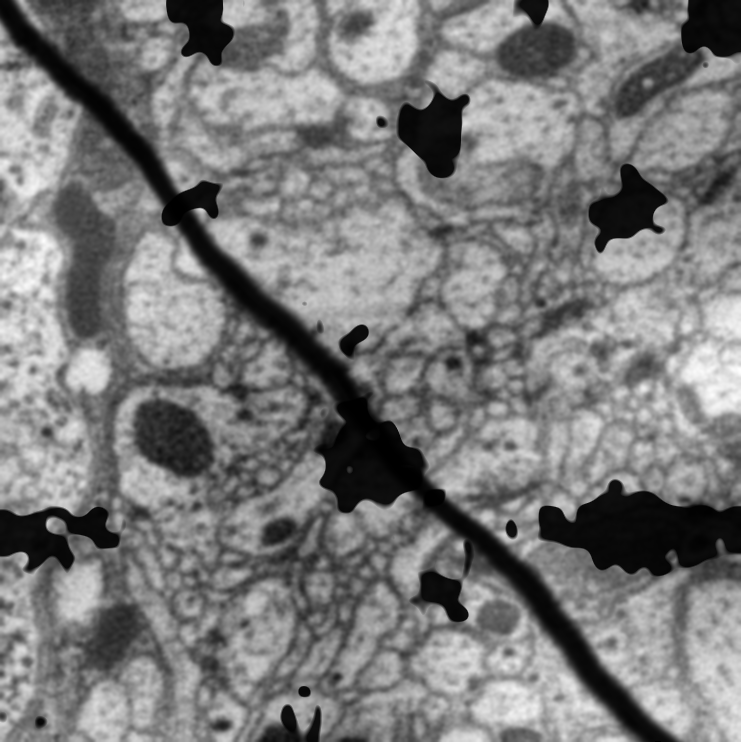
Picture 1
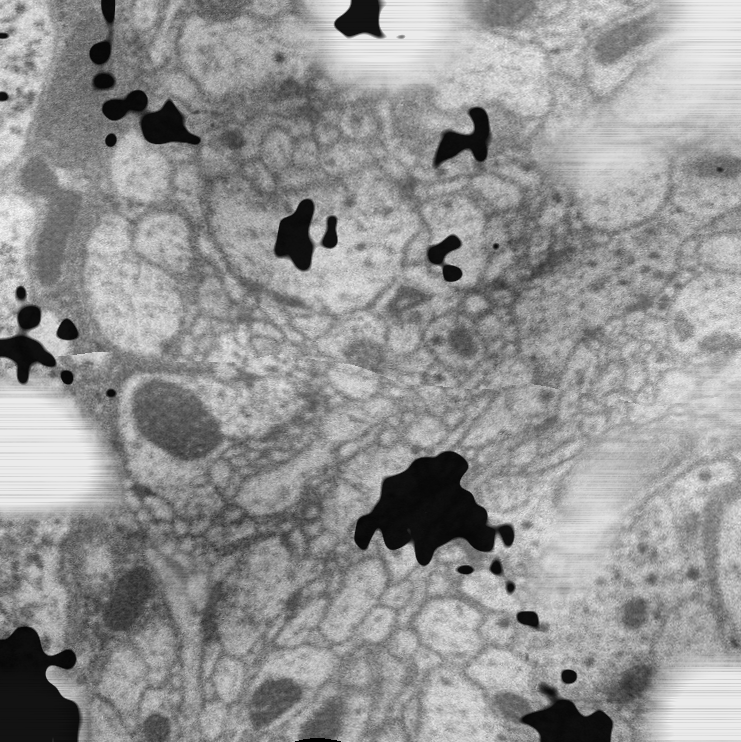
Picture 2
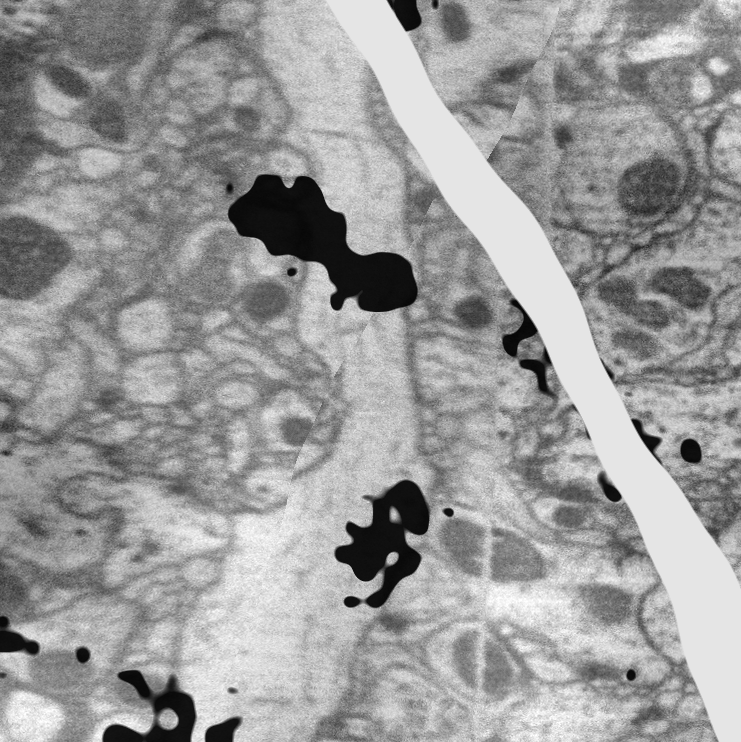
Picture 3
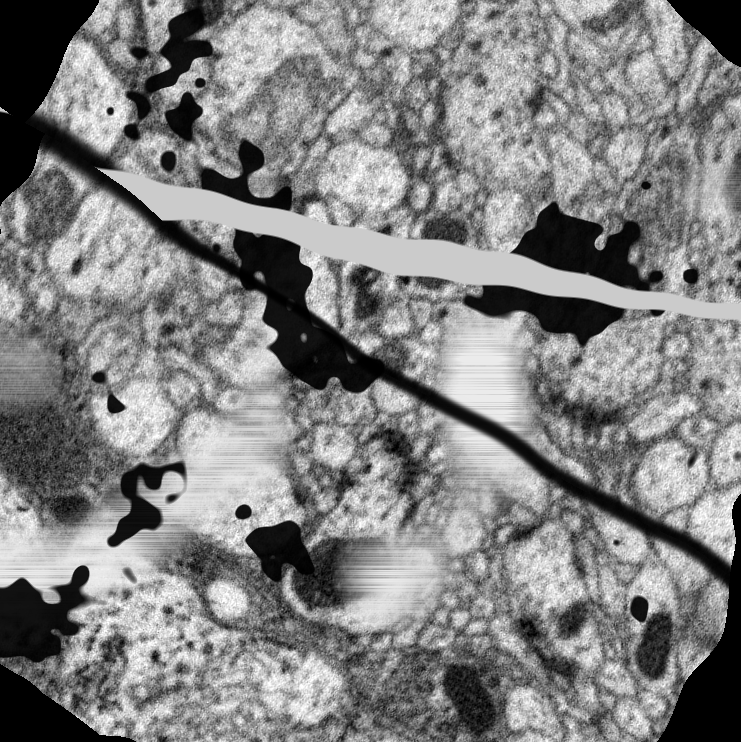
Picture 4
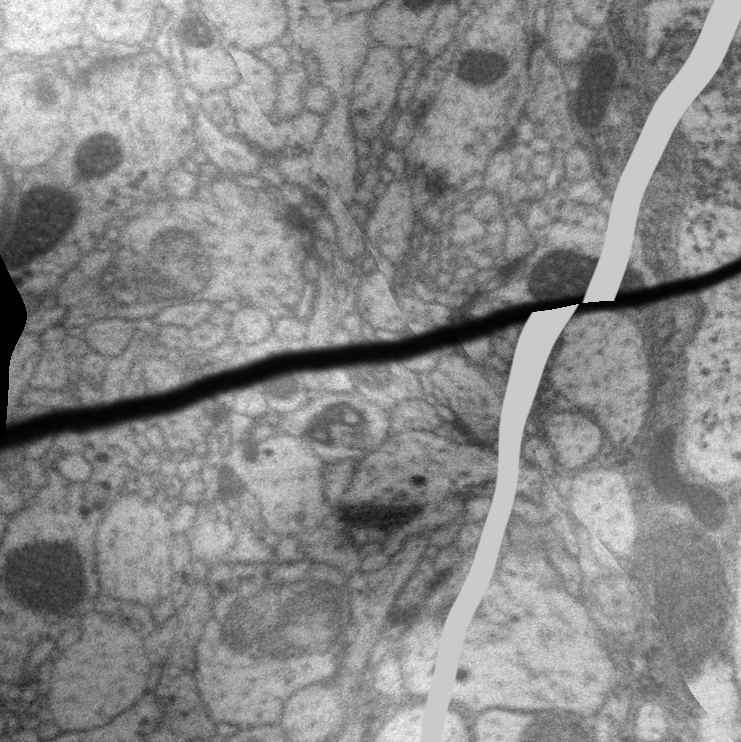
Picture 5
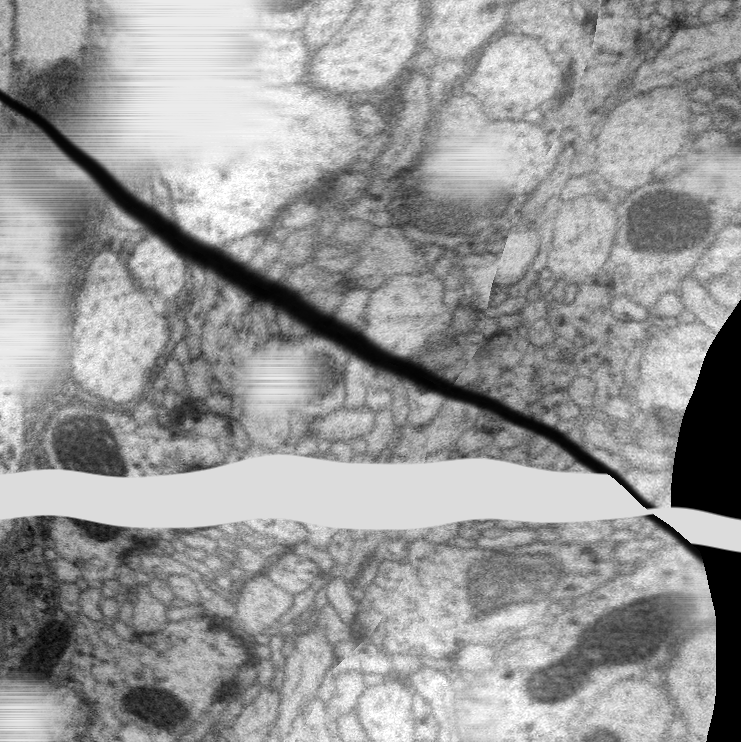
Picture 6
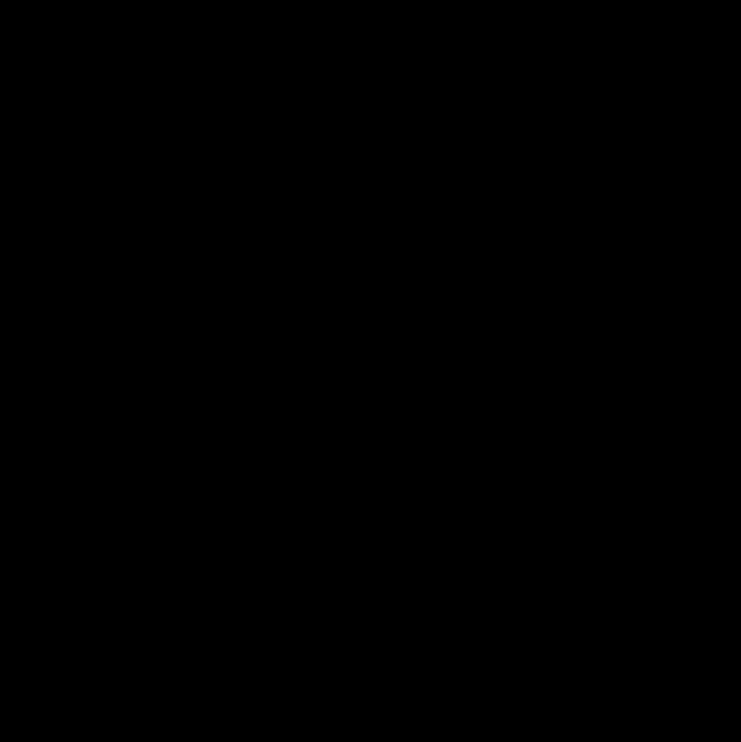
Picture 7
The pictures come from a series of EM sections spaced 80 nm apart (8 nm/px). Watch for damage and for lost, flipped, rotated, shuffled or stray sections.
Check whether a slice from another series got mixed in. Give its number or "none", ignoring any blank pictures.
3

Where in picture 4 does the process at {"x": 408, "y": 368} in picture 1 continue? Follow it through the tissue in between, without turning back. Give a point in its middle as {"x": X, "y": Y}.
{"x": 398, "y": 319}

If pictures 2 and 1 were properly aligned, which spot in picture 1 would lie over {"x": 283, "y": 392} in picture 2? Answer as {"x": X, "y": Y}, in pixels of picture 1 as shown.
{"x": 281, "y": 406}

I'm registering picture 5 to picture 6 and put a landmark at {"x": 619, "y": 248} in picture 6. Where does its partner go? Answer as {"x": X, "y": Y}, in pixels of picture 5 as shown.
{"x": 90, "y": 536}

